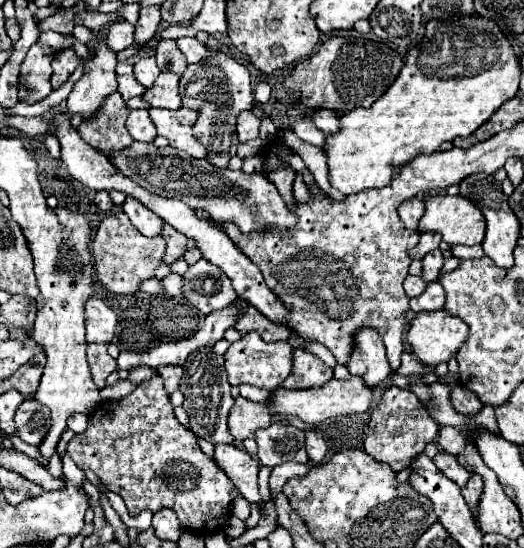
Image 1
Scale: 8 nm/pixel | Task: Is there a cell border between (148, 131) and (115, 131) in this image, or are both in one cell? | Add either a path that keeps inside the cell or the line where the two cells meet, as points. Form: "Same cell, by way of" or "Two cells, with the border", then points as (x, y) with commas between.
Two cells, with the border (131, 110), (130, 114), (128, 115), (125, 127), (127, 128), (128, 133), (135, 140)

